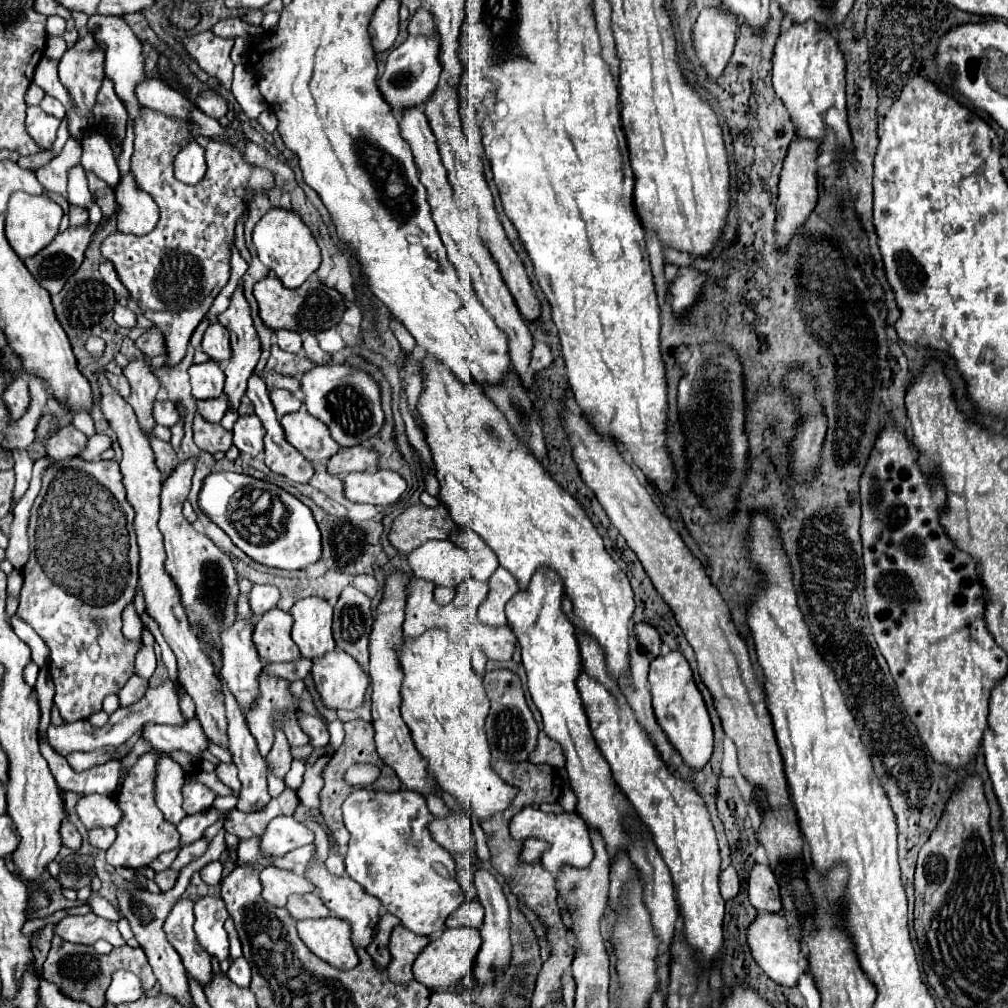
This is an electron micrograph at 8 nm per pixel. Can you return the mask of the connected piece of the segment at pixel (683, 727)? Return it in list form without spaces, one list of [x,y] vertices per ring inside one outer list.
[[[679,651],[659,655],[649,665],[649,689],[653,697],[653,711],[659,727],[669,737],[671,745],[681,753],[683,761],[693,769],[703,769],[713,753],[713,725],[705,701],[693,681],[691,667]]]

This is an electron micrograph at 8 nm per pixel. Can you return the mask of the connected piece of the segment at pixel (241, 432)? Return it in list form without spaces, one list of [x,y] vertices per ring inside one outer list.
[[[239,415],[233,425],[233,445],[249,457],[263,451],[263,425],[257,415]]]

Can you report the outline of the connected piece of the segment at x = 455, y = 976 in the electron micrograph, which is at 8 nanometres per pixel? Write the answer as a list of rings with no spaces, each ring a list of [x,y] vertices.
[[[459,927],[459,929],[445,929],[441,937],[433,939],[415,959],[413,965],[413,973],[415,973],[415,981],[419,981],[421,985],[435,989],[435,987],[451,987],[457,981],[461,981],[461,977],[465,973],[469,973],[473,969],[475,963],[475,955],[481,947],[481,935],[479,929],[471,929],[471,927]]]

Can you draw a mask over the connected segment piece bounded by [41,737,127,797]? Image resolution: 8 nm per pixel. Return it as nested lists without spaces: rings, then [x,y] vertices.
[[[41,737],[41,753],[43,757],[47,759],[49,763],[49,769],[59,785],[59,789],[63,791],[75,791],[75,793],[81,793],[81,795],[87,795],[87,793],[99,793],[99,795],[107,795],[107,797],[113,797],[119,789],[119,783],[121,779],[125,779],[127,771],[123,767],[123,763],[119,763],[117,759],[105,763],[105,765],[99,765],[99,767],[93,767],[93,769],[87,769],[83,773],[75,773],[67,759],[61,757],[59,753],[55,753]]]

